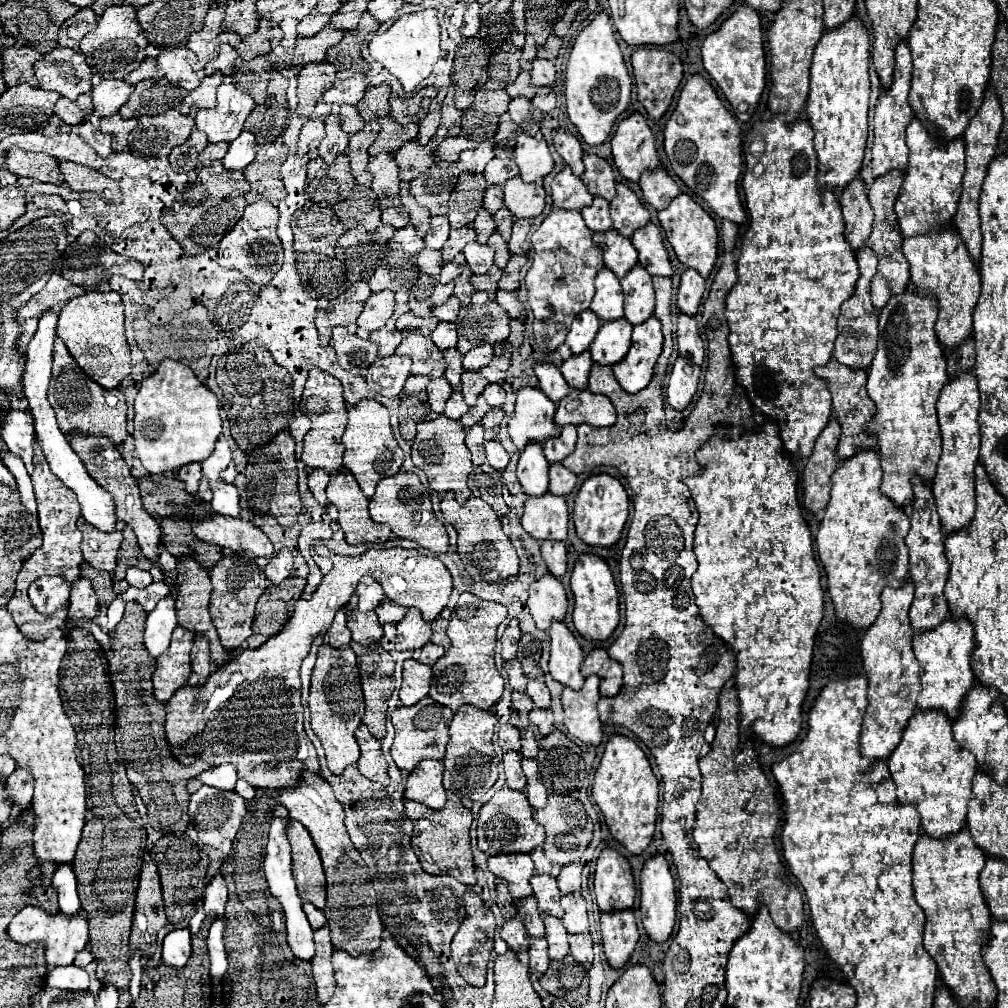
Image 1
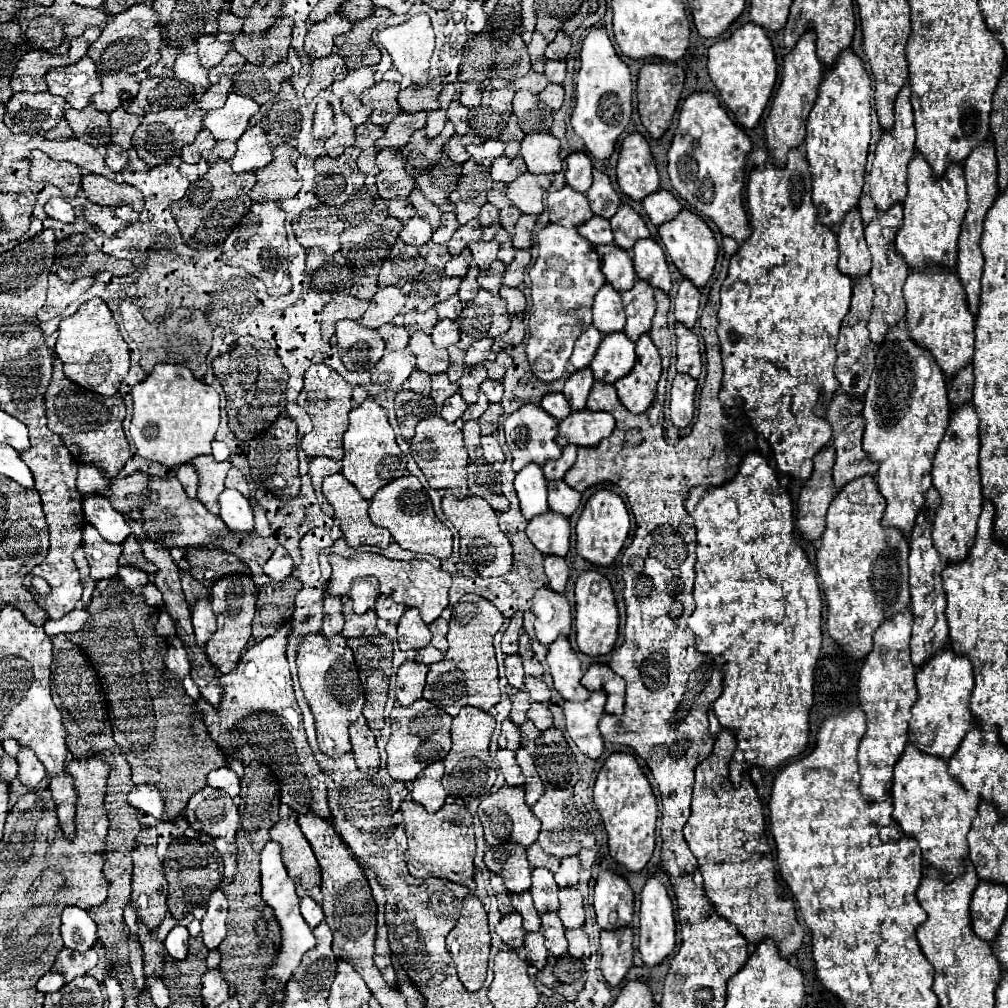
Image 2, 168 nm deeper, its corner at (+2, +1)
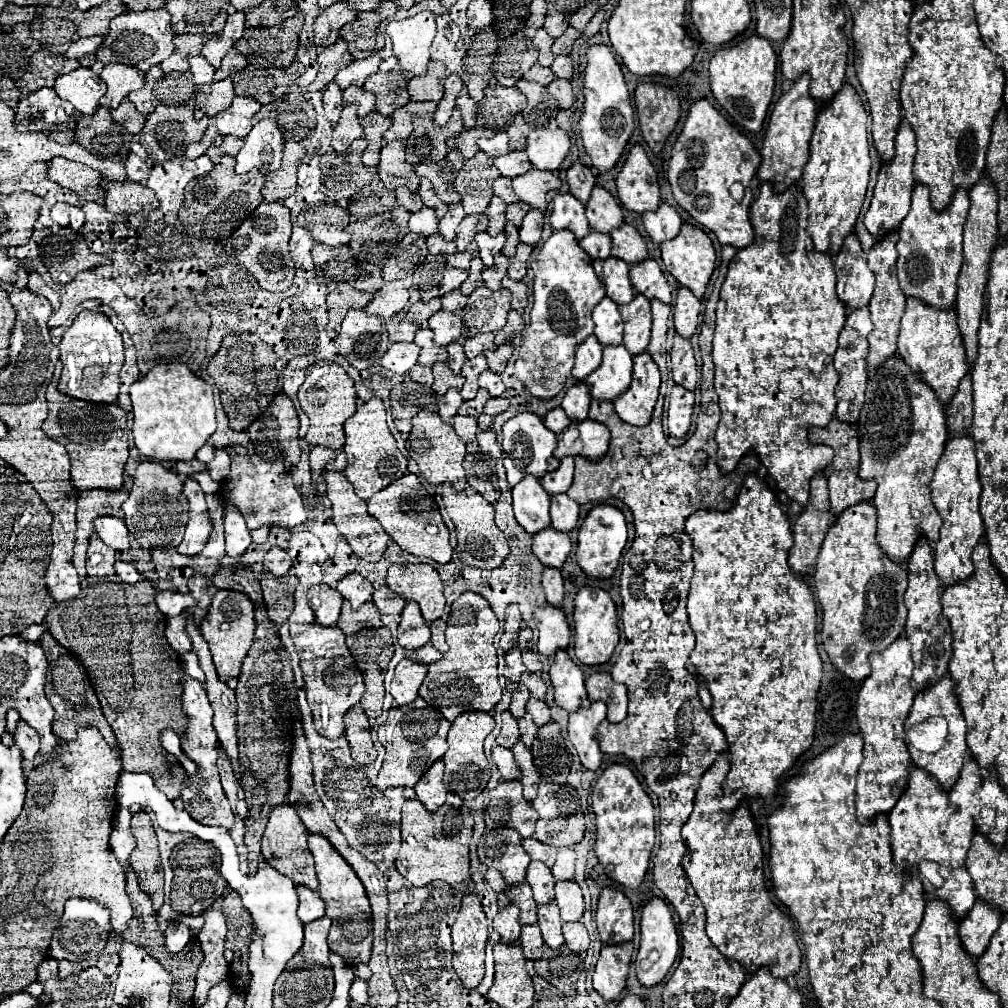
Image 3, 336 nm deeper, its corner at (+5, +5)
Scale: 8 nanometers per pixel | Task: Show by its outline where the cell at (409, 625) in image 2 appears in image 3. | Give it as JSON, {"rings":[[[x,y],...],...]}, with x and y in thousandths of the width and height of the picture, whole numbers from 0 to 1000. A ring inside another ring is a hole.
{"rings":[[[404,598],[400,608],[398,608],[398,618],[396,618],[396,624],[394,624],[396,640],[412,646],[412,644],[424,640],[426,634],[428,634],[426,620],[418,612],[416,600],[414,598]]]}

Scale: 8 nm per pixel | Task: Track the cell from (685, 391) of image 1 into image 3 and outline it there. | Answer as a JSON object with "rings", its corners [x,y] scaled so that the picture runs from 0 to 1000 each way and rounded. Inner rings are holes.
{"rings":[[[668,382],[664,392],[664,408],[662,422],[668,434],[680,434],[686,424],[686,412],[689,402],[689,390],[678,386],[676,382]]]}

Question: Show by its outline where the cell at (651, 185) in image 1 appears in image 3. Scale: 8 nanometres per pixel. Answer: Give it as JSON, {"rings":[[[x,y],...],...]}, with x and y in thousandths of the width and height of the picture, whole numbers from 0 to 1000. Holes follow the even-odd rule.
{"rings":[[[656,201],[652,209],[646,209],[646,211],[638,213],[638,223],[640,223],[644,235],[652,243],[656,243],[662,237],[670,237],[670,233],[674,233],[676,221],[678,219],[676,219],[674,211],[662,201]]]}

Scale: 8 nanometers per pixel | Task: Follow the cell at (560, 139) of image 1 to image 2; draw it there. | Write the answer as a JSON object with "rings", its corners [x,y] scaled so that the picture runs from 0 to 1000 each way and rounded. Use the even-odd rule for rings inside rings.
{"rings":[[[567,150],[562,156],[562,182],[575,191],[583,189],[587,184],[587,162],[581,152]]]}

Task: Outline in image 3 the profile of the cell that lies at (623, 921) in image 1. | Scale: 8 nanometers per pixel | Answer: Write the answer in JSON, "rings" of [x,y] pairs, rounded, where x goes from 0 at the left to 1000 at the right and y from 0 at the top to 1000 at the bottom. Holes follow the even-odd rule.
{"rings":[[[628,936],[602,938],[596,941],[594,953],[588,963],[588,981],[600,991],[600,995],[610,993],[614,985],[620,981],[622,963],[626,957],[626,945],[628,945]]]}

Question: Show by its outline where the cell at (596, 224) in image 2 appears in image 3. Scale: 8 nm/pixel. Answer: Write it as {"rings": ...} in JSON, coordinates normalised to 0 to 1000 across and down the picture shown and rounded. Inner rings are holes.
{"rings":[[[586,229],[580,237],[574,239],[574,243],[586,257],[602,257],[604,249],[606,249],[606,235]]]}

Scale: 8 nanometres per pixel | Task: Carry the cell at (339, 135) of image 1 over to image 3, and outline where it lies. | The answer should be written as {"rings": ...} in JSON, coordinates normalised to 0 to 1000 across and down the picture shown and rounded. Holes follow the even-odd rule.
{"rings":[[[340,102],[336,120],[328,122],[328,146],[332,146],[332,150],[344,150],[356,136],[360,136],[360,126],[354,115],[354,104]]]}

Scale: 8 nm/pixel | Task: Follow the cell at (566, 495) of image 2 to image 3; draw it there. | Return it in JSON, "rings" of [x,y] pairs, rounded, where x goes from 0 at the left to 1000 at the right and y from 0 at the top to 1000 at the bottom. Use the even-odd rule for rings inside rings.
{"rings":[[[559,491],[547,493],[547,523],[559,529],[564,529],[572,523],[574,517],[574,501]]]}

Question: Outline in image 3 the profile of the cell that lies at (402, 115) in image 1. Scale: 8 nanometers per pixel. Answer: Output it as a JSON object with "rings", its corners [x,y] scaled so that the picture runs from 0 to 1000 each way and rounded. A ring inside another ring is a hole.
{"rings":[[[426,61],[426,68],[406,80],[406,94],[410,100],[436,100],[441,90],[443,66],[436,61]]]}

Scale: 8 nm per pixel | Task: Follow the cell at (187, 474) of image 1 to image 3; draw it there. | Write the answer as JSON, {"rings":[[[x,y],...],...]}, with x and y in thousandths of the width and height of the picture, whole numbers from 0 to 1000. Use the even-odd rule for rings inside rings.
{"rings":[[[184,475],[182,491],[188,497],[188,521],[184,525],[184,535],[176,543],[176,549],[180,551],[195,551],[203,543],[207,529],[211,525],[207,505],[203,499],[203,489],[197,483],[193,475]]]}

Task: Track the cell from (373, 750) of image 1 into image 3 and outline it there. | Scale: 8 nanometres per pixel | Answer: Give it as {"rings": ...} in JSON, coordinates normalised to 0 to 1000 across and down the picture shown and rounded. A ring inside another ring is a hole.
{"rings":[[[352,699],[348,705],[344,705],[344,709],[342,709],[342,731],[348,739],[348,747],[350,747],[350,753],[354,757],[366,759],[374,753],[374,743],[368,735],[366,715],[364,715],[358,699]]]}

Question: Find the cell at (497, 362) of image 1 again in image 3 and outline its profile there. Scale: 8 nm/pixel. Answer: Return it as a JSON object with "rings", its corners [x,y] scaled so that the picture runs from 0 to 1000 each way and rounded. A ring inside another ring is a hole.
{"rings":[[[507,341],[496,342],[490,348],[481,348],[480,353],[482,354],[485,366],[491,370],[498,370],[509,348],[510,346]]]}

